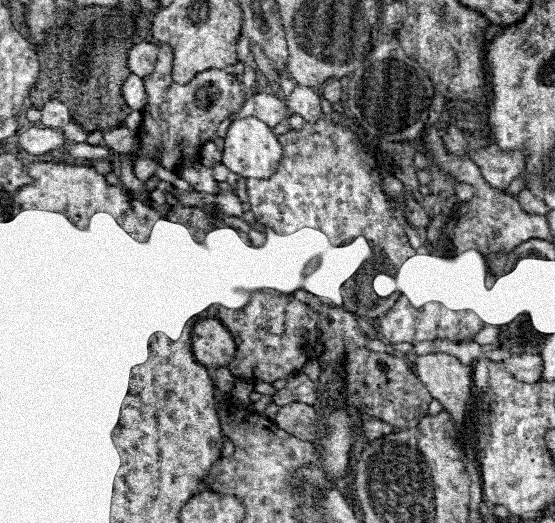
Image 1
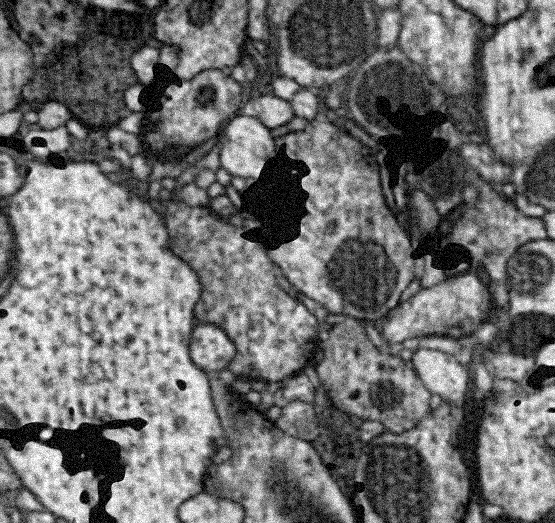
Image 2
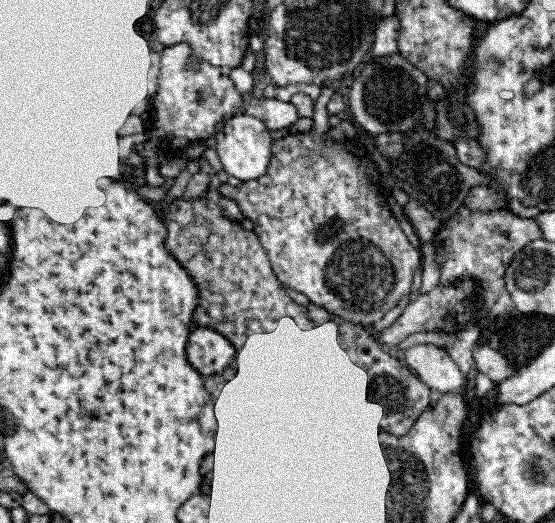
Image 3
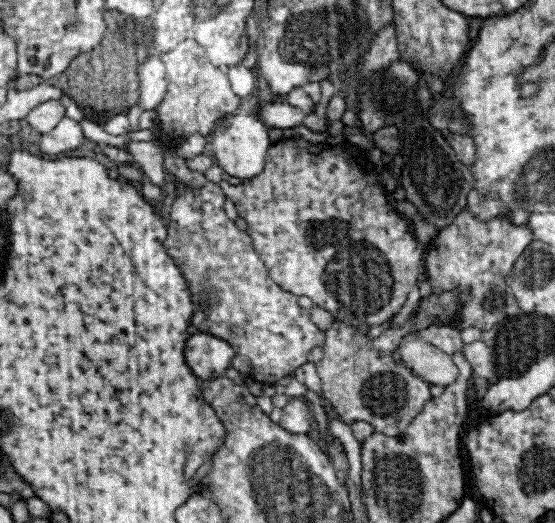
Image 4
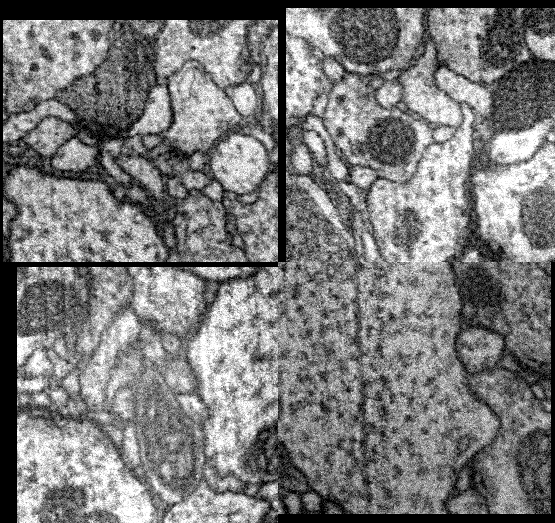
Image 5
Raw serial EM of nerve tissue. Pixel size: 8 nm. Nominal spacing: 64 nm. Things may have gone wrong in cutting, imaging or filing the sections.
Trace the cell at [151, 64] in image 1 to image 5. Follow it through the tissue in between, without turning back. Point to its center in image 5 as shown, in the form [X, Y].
[158, 117]

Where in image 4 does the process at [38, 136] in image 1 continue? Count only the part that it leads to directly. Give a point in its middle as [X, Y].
[67, 136]

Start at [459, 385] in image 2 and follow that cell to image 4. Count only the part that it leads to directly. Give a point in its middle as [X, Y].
[436, 367]

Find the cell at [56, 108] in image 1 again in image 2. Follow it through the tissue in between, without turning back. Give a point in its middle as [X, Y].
[52, 114]

